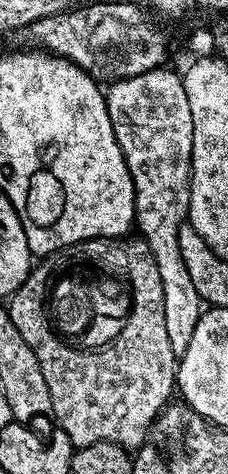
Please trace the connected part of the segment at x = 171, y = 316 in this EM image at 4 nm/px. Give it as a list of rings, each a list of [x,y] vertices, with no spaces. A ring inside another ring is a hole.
[[[157,68],[150,72],[142,72],[138,76],[130,76],[129,78],[121,78],[109,85],[106,90],[106,101],[108,104],[108,115],[112,121],[112,127],[116,133],[118,144],[122,148],[122,156],[126,160],[126,168],[132,177],[134,184],[134,192],[136,193],[136,221],[135,225],[140,226],[139,234],[143,241],[147,242],[154,263],[158,264],[159,275],[162,276],[162,298],[165,300],[165,315],[167,337],[170,339],[170,345],[175,354],[182,355],[186,352],[186,348],[190,345],[190,340],[194,337],[194,328],[198,328],[198,320],[202,313],[202,303],[198,296],[194,283],[190,281],[190,276],[186,272],[186,263],[182,261],[182,252],[178,252],[178,232],[181,226],[185,225],[188,217],[188,205],[190,204],[190,184],[192,183],[192,145],[194,144],[194,116],[190,116],[190,100],[186,100],[186,88],[184,87],[184,79],[179,73],[168,70],[169,68]]]

